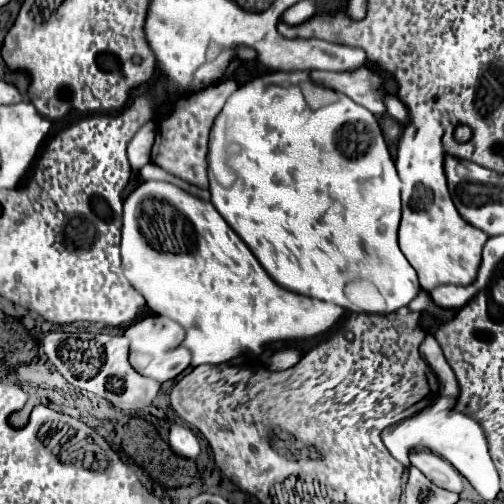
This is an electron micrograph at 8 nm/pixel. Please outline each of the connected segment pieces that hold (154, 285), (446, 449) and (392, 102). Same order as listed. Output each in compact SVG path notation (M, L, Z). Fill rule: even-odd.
M142 182L124 200L120 252L124 276L146 298L148 310L176 320L186 330L184 346L192 352L192 366L222 364L244 352L260 354L262 348L272 342L292 342L318 336L330 330L344 314L336 304L308 298L278 286L210 202L168 182Z
M452 398L434 400L432 404L428 404L418 414L386 428L382 432L382 440L388 446L390 454L398 462L402 462L404 466L408 466L408 454L412 450L432 450L432 452L436 452L438 456L448 460L464 478L468 478L468 482L476 488L476 492L486 502L492 502L500 492L500 478L498 478L498 470L496 470L496 466L490 458L484 430L470 416L458 414L454 410L454 404L456 404L456 400L452 400Z
M386 96L386 106L388 106L388 114L392 118L396 118L398 122L408 122L408 112L396 96Z

